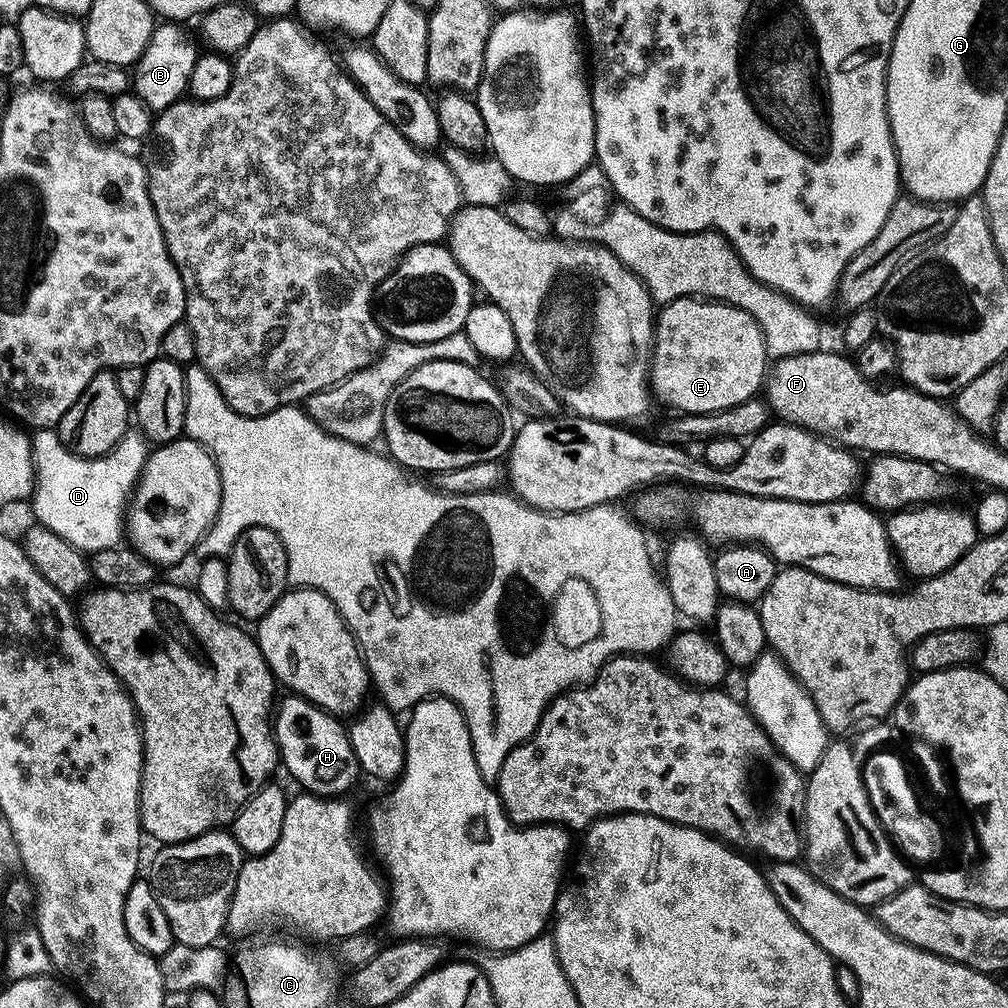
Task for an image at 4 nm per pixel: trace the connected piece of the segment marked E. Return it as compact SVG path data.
M683 296L677 300L663 305L659 309L658 315L654 320L656 326L656 335L652 342L652 366L650 369L650 388L654 393L655 399L665 400L677 413L686 412L721 412L730 406L738 406L742 402L753 399L757 395L756 392L761 391L762 385L766 380L766 369L770 364L770 357L766 346L764 345L764 331L758 326L758 322L746 310L736 307L734 304L725 304L707 298L693 298Z

